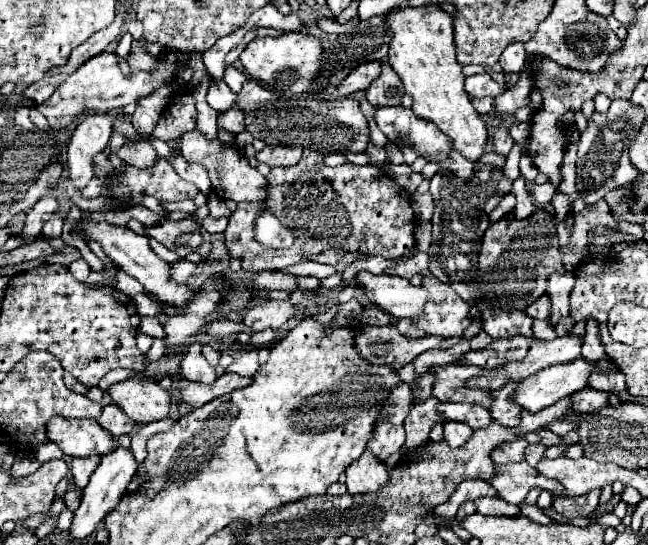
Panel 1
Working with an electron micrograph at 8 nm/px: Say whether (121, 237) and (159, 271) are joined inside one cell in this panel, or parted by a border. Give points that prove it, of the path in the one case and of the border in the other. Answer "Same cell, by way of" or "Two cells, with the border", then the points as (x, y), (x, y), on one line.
Same cell, by way of (143, 250)

